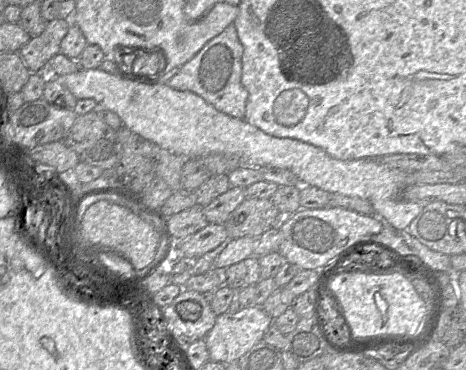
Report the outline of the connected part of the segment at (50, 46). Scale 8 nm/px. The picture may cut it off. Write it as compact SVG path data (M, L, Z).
M55 18L46 23L42 33L31 37L19 54L31 73L47 72L50 59L60 53L60 45L71 25L70 19Z

